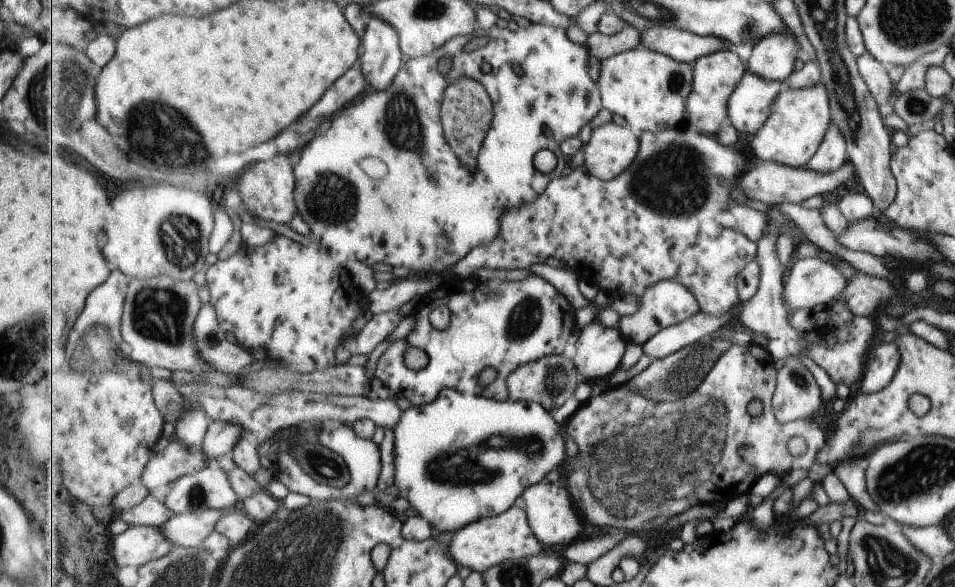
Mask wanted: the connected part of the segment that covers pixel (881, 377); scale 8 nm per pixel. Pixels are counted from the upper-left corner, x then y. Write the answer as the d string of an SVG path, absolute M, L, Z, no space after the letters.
M880 342L876 348L872 348L874 354L868 354L870 358L870 370L866 370L866 378L862 380L863 393L875 393L882 390L896 374L901 354L899 346L894 342Z

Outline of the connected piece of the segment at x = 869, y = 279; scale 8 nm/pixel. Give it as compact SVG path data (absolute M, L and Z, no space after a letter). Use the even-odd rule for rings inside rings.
M858 270L847 279L842 299L846 299L853 315L870 316L895 294L895 286L888 279L873 277Z

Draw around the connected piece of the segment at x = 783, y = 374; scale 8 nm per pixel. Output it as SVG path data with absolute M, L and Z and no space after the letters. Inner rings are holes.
M792 357L787 358L786 366L776 373L779 374L779 383L774 402L778 420L788 424L812 419L822 406L822 398L810 368L798 357Z

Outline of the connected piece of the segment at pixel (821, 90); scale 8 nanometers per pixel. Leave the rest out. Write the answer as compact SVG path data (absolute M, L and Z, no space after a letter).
M822 82L808 89L786 87L778 97L771 119L753 138L754 163L774 161L796 168L810 165L831 124L830 109L830 92Z

